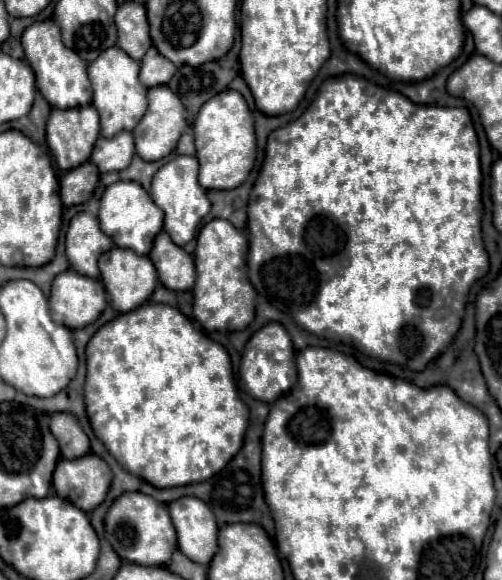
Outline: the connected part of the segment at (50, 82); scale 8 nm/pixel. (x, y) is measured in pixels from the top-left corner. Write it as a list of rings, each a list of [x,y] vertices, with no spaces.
[[[51,21],[33,23],[29,29],[25,29],[21,43],[25,49],[27,61],[29,61],[31,69],[35,71],[37,89],[49,101],[51,107],[71,109],[71,107],[83,107],[83,105],[91,103],[91,83],[87,77],[87,63],[83,63],[83,59],[79,59],[79,55],[75,55],[75,51],[71,51],[69,47],[63,45],[59,27],[55,23],[51,23]]]

